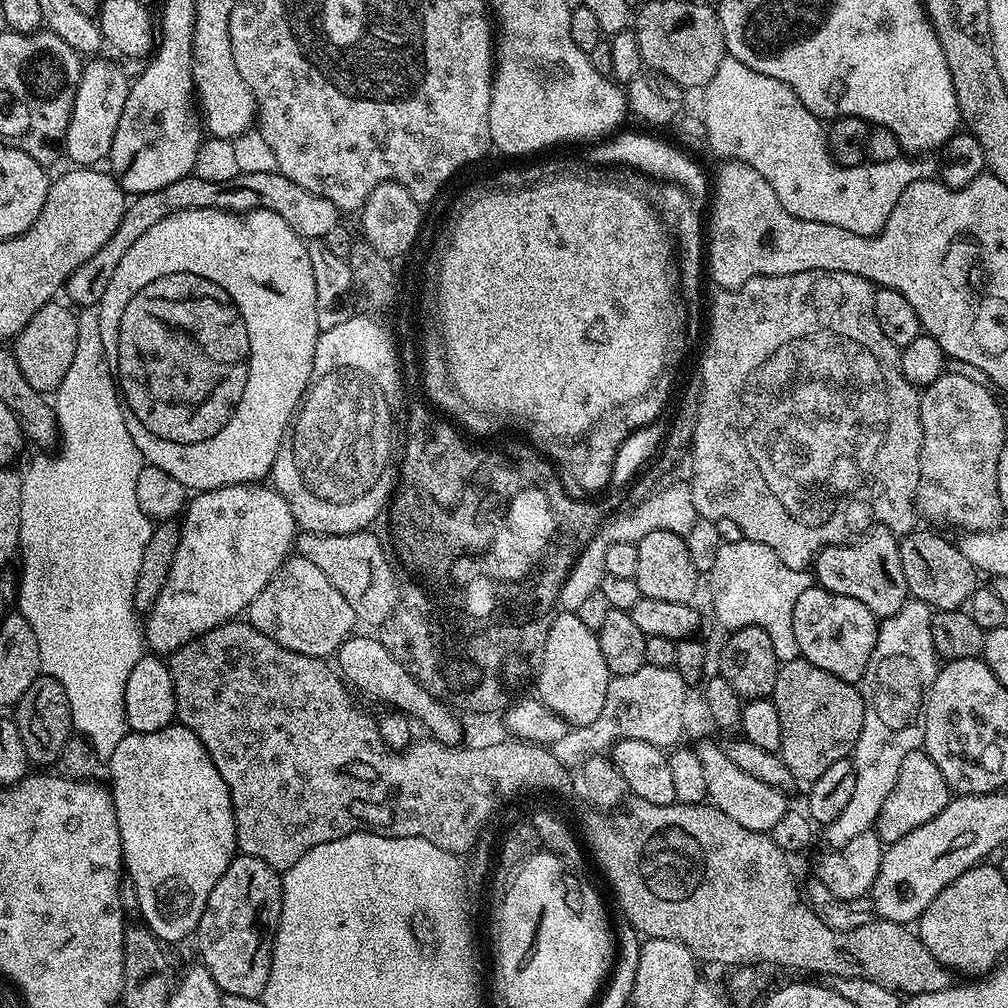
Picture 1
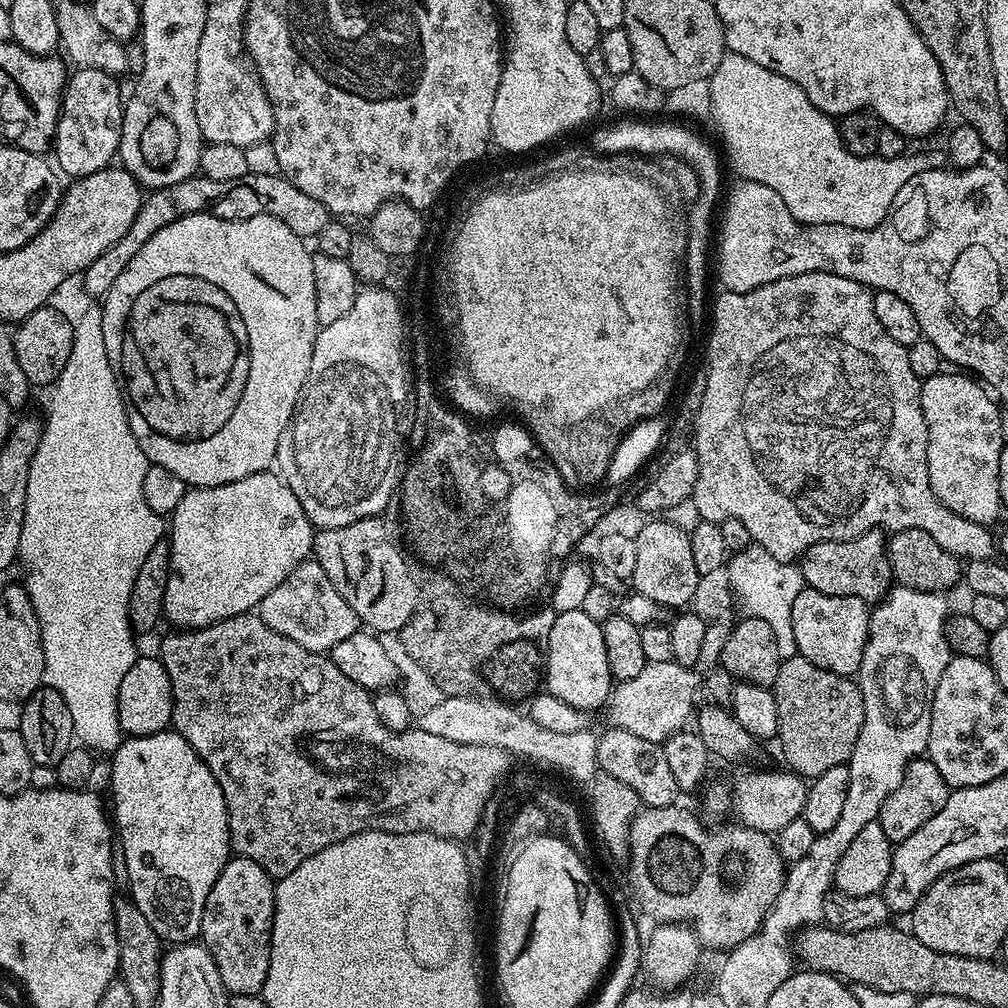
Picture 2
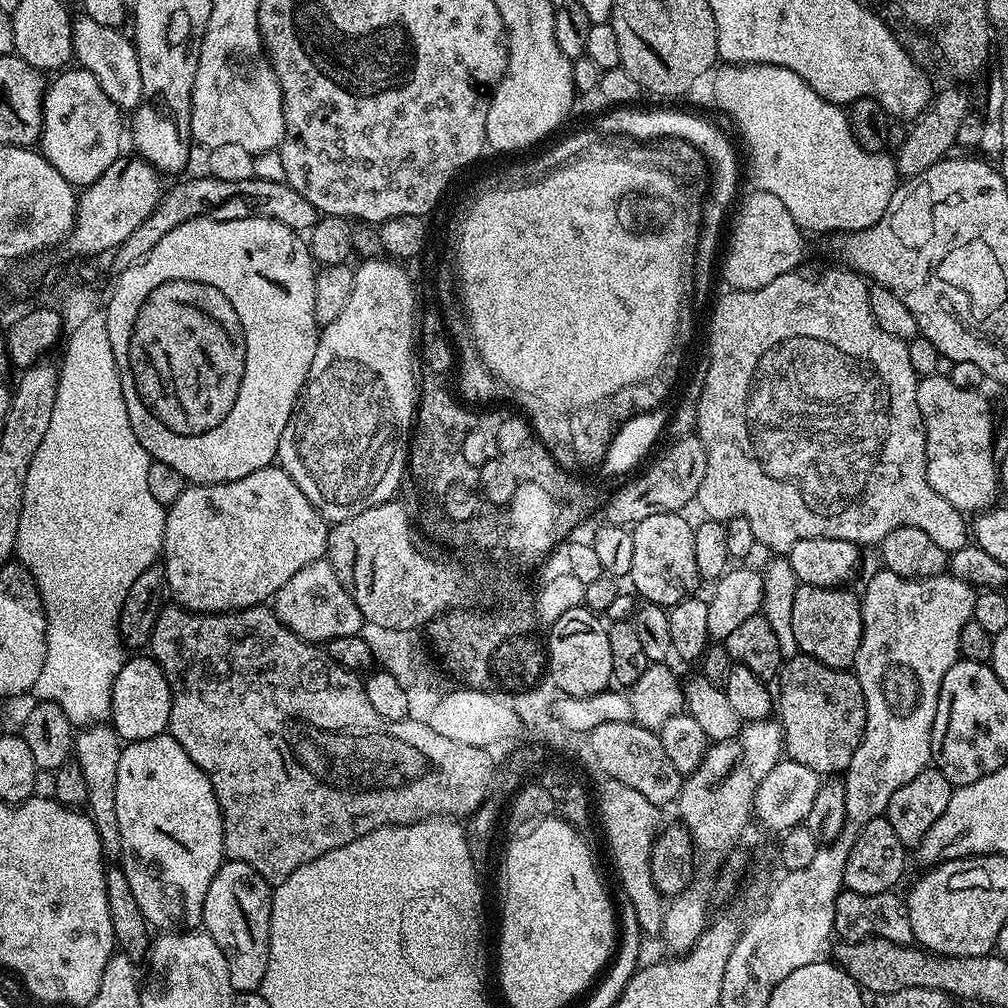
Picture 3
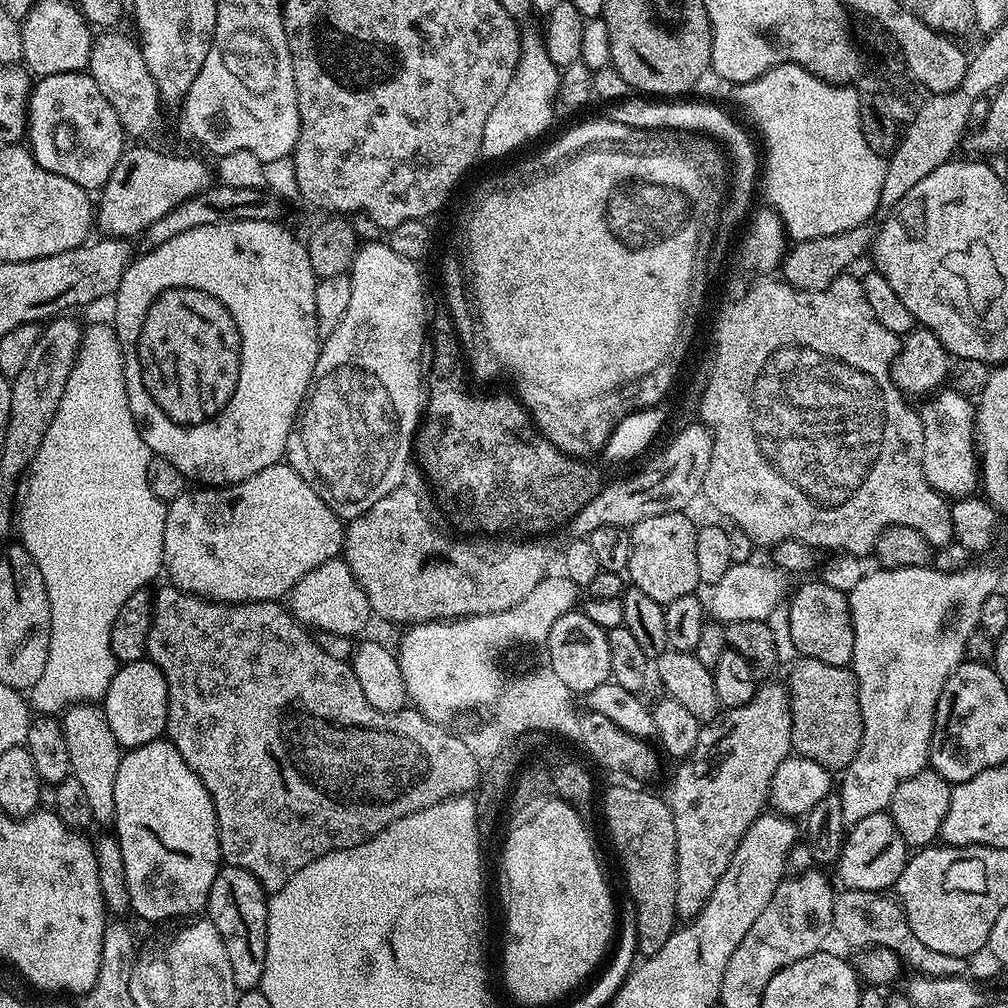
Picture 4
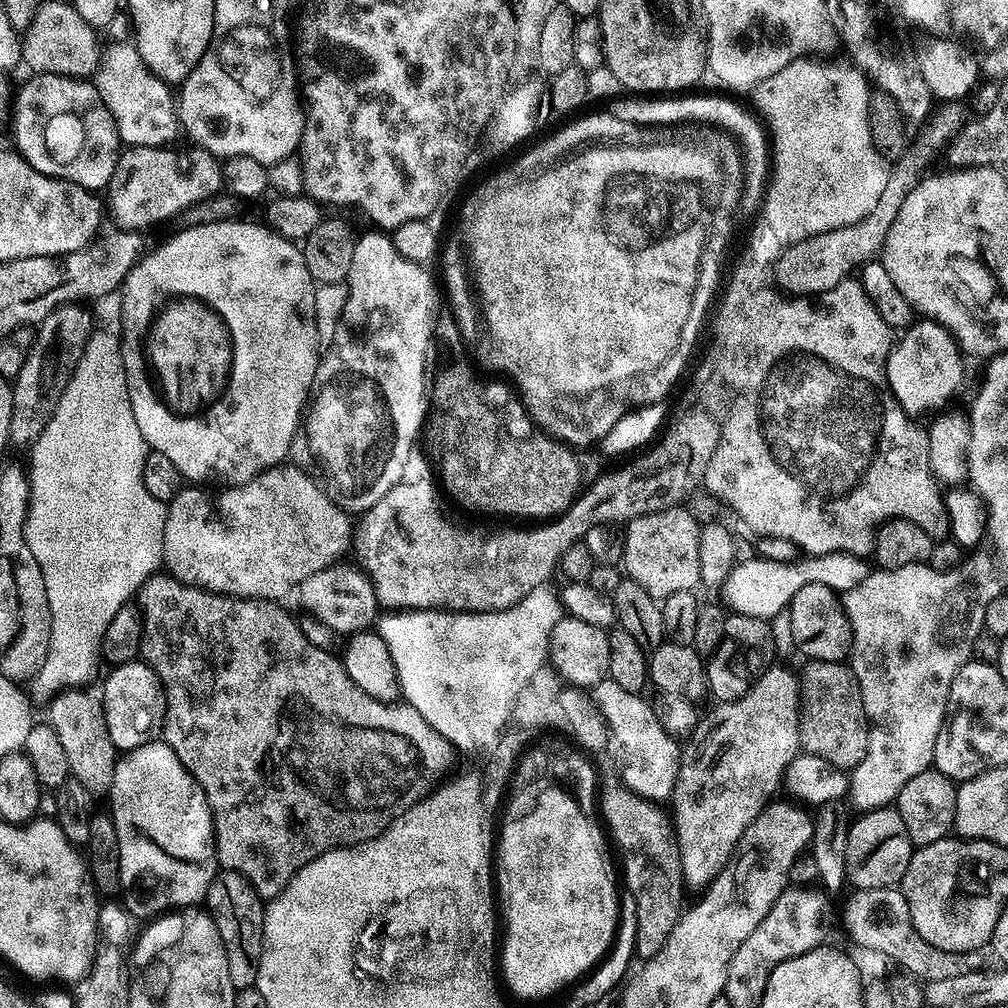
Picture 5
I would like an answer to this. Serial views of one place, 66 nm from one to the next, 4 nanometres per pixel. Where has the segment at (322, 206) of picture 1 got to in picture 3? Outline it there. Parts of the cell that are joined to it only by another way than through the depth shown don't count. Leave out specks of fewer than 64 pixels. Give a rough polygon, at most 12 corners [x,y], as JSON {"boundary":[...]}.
{"boundary":[[207,174],[183,184],[216,184],[216,204],[188,192],[188,220],[269,217],[299,232],[320,214],[286,182]]}

